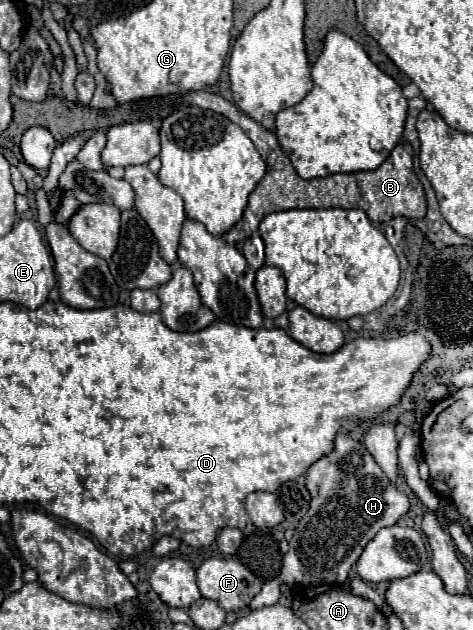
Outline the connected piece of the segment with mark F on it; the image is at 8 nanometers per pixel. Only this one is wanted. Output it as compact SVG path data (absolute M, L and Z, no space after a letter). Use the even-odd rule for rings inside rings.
M206 559L196 569L196 583L202 597L216 601L226 611L242 611L262 589L262 581L240 561Z

